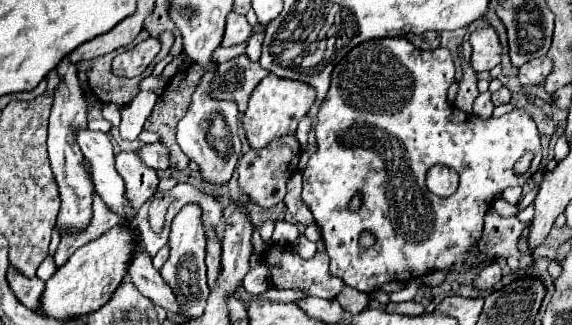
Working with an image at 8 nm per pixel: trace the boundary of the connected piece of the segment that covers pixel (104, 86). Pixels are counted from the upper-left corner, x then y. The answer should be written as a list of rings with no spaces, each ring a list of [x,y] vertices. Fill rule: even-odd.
[[[117,51],[115,53],[107,53],[103,57],[97,57],[97,59],[79,61],[77,63],[77,69],[83,71],[89,77],[89,87],[97,95],[99,101],[127,105],[137,95],[139,81],[143,77],[149,77],[151,75],[155,63],[151,63],[139,77],[127,79],[127,77],[117,77],[111,71],[111,61],[113,61],[115,55],[117,55]]]

